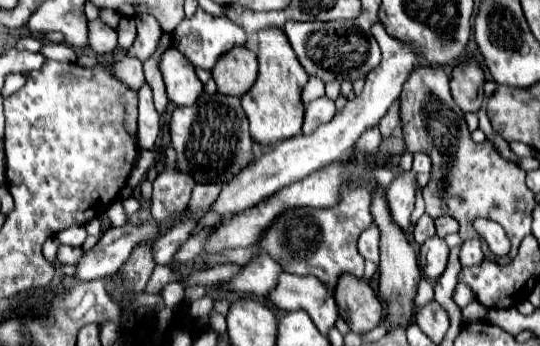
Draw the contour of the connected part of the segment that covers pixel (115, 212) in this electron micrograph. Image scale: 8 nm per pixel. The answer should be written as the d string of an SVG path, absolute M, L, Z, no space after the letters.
M113 203L113 205L109 207L109 211L107 211L107 217L111 219L111 225L125 225L125 223L129 221L129 217L125 215L121 203Z

